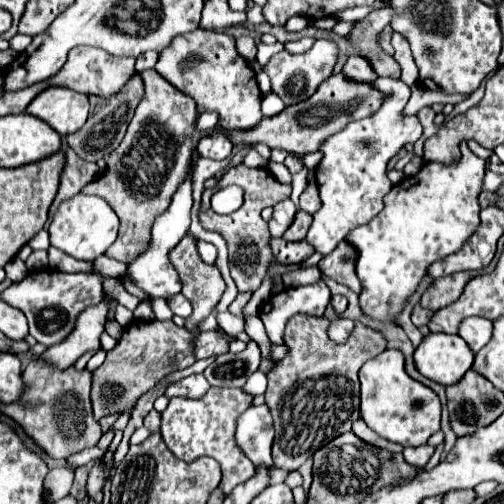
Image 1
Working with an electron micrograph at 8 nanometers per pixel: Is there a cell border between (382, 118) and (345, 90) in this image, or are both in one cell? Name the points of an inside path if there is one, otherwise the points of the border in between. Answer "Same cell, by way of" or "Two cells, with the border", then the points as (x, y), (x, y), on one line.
Two cells, with the border (318, 151), (318, 148), (325, 142), (325, 139), (337, 134), (351, 121), (367, 118), (375, 113), (377, 109), (381, 108), (383, 96), (371, 84)

